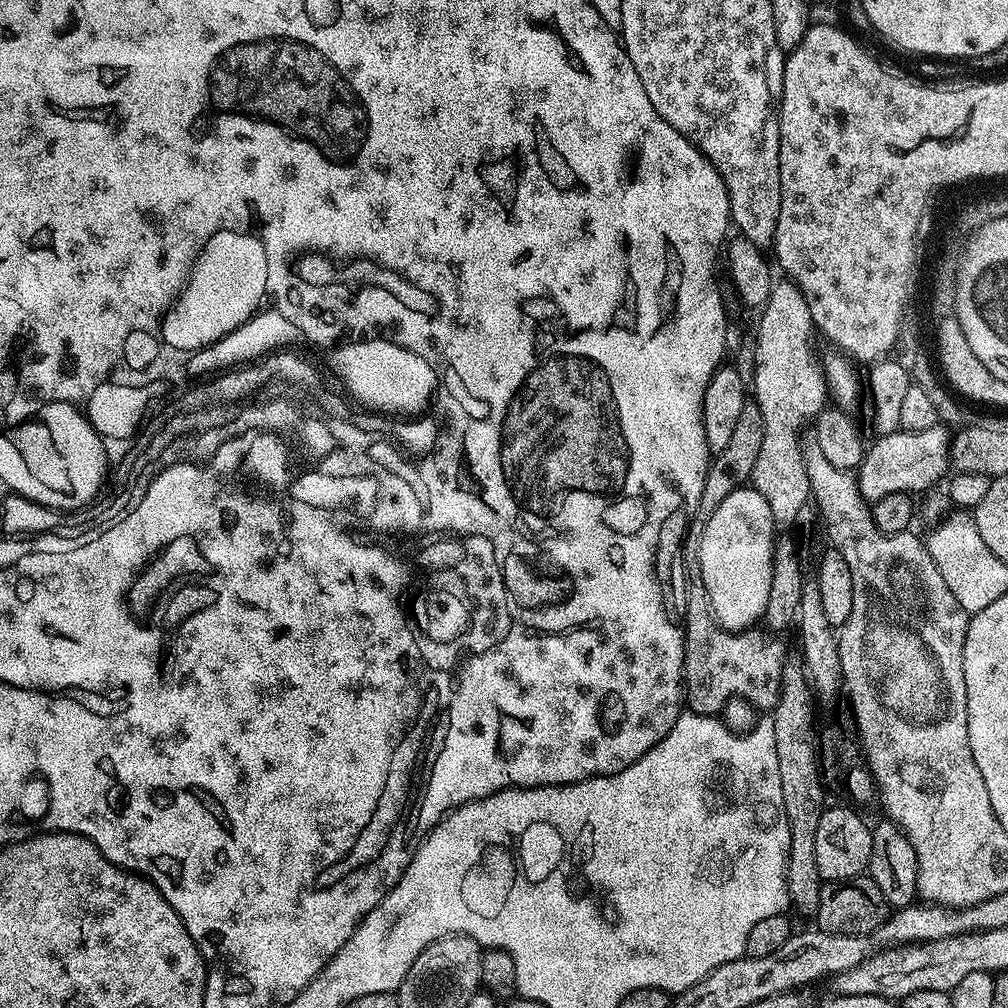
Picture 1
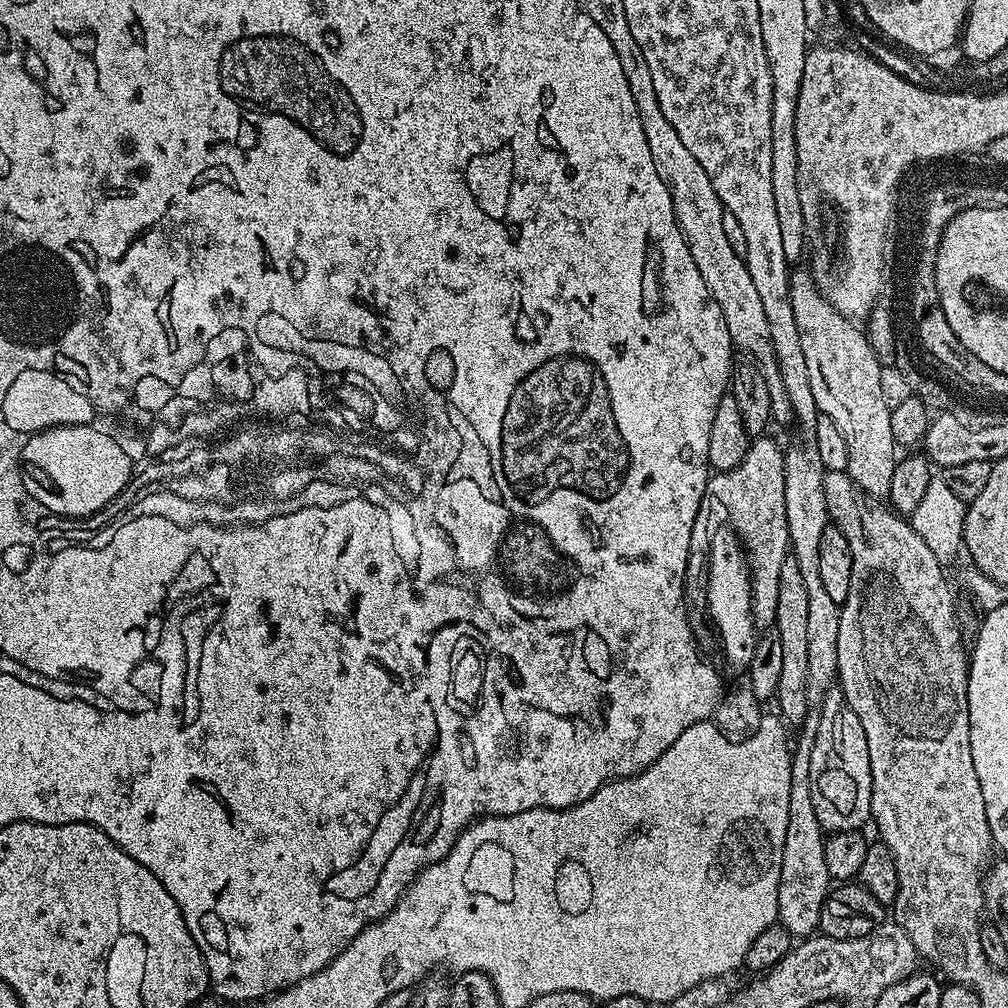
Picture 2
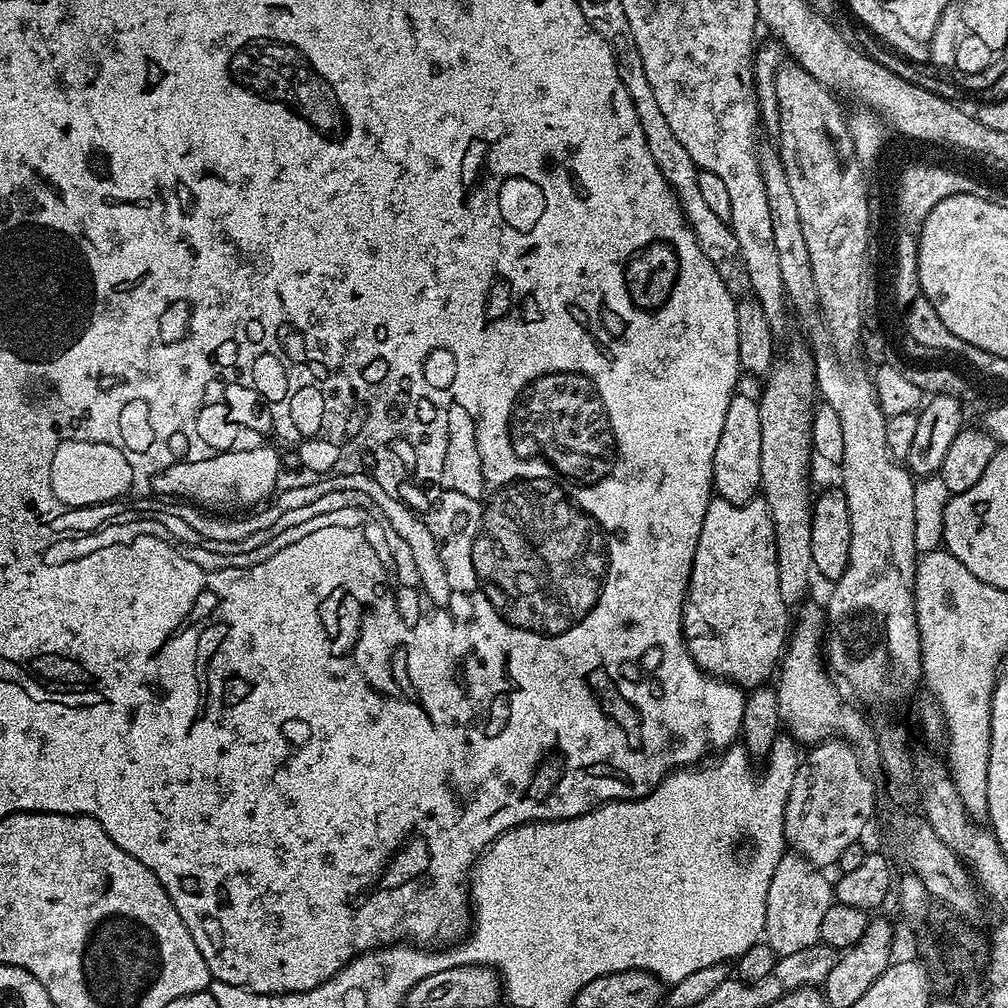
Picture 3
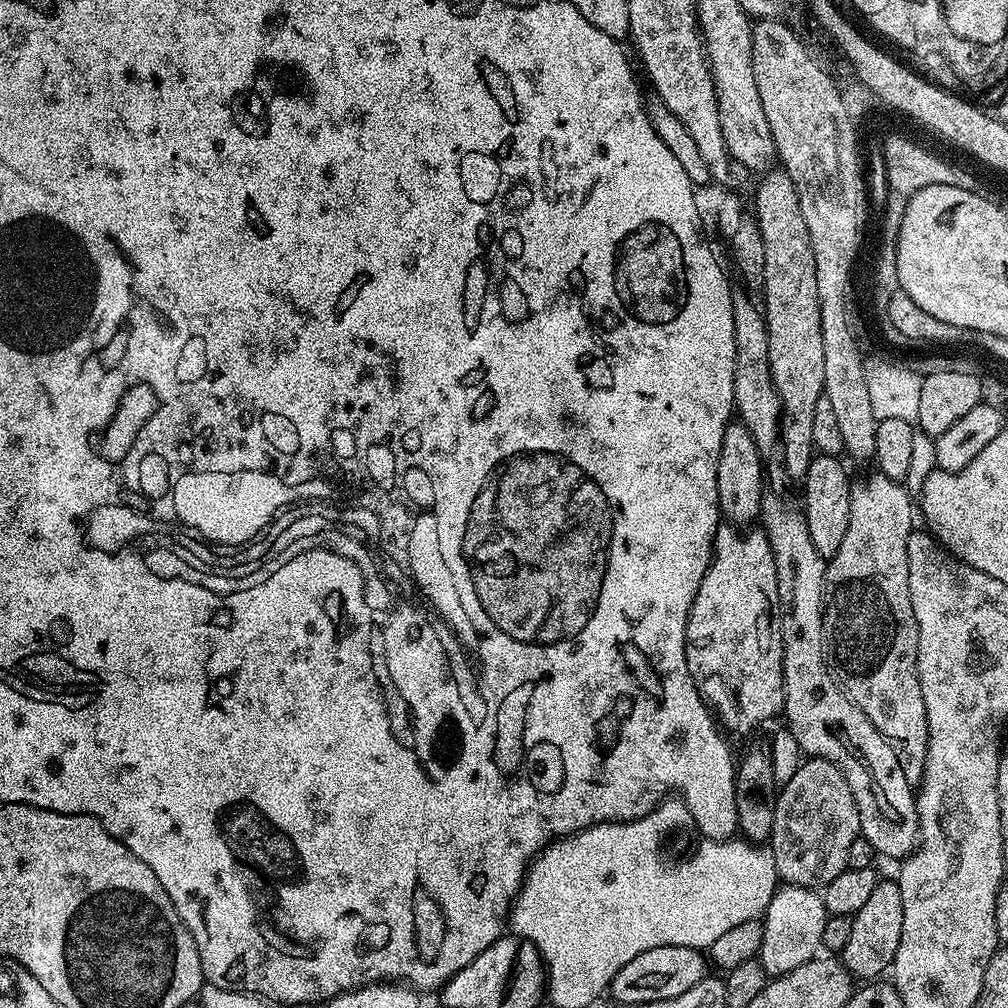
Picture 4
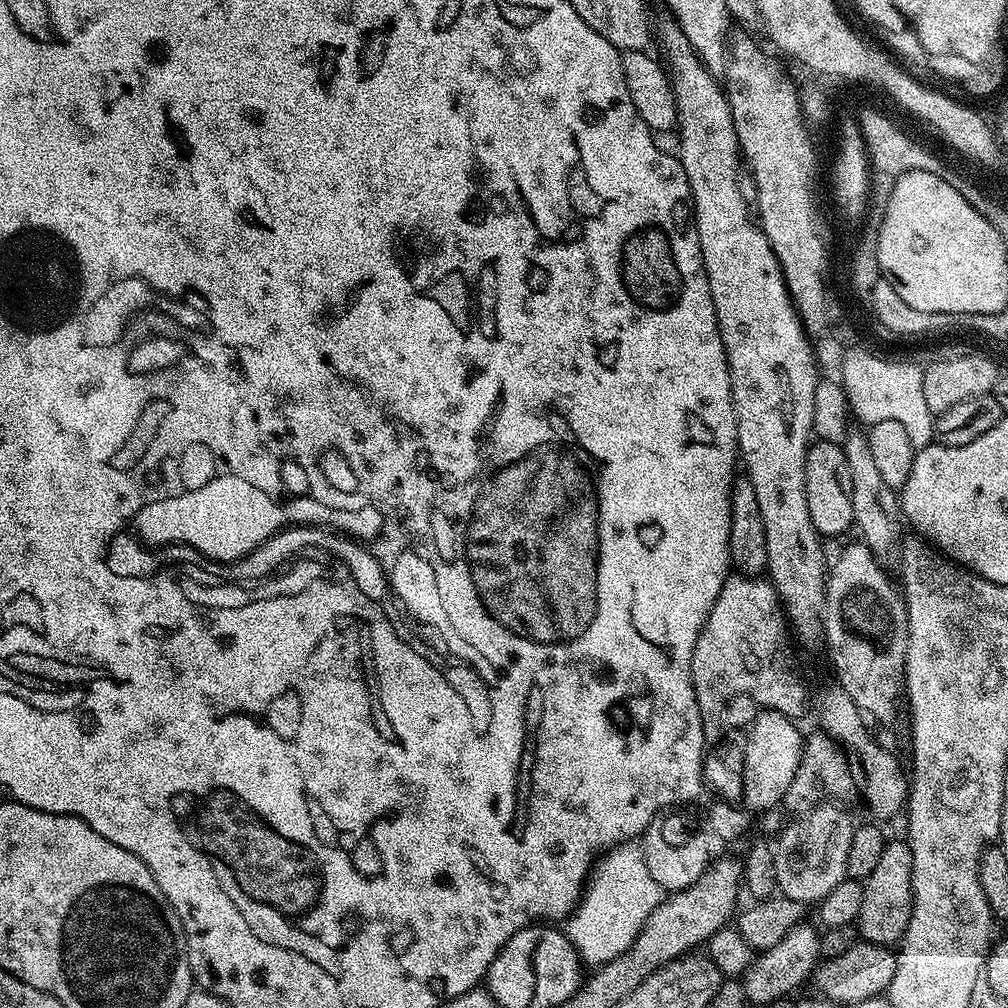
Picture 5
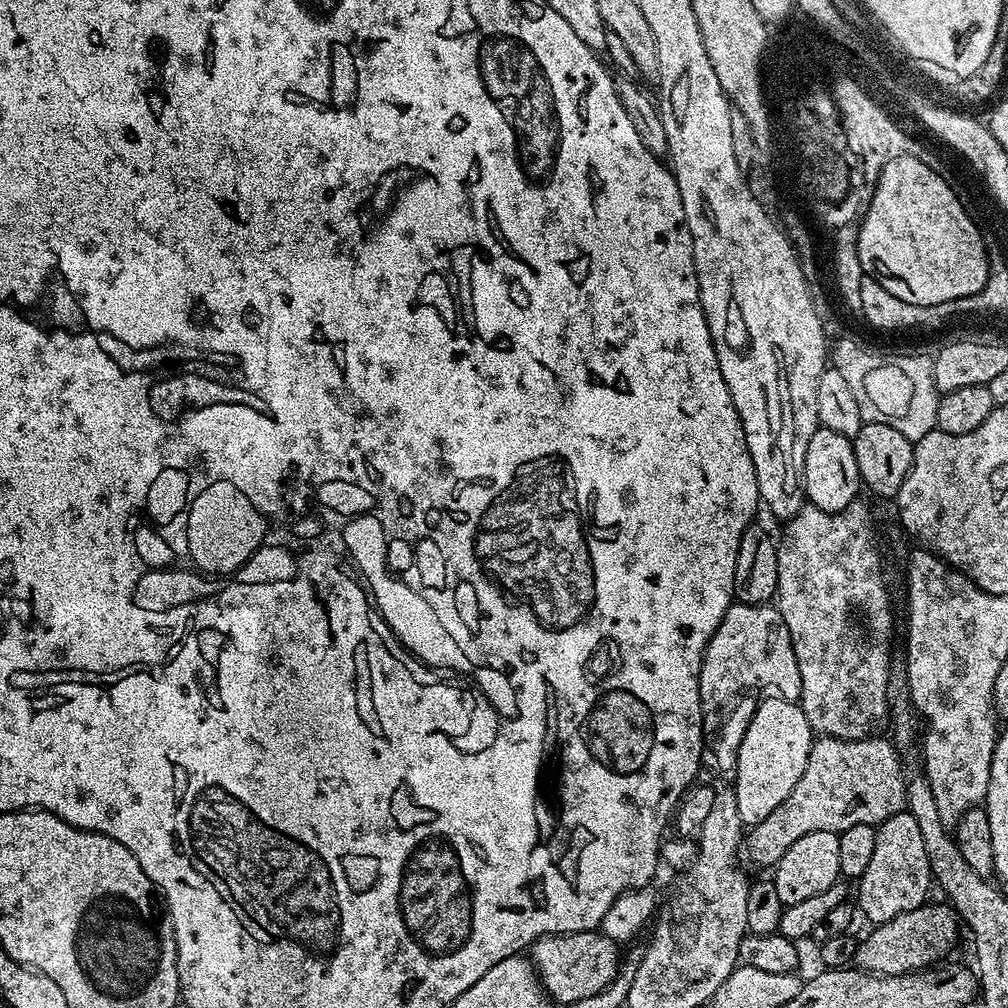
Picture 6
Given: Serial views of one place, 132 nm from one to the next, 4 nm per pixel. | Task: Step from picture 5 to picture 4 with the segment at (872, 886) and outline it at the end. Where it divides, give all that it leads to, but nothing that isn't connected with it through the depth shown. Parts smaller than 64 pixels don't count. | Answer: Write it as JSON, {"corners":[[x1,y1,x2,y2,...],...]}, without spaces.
{"corners":[[881,879,874,886,870,898,858,910,858,914,852,917,852,929,850,938,846,942,842,953,842,963,846,969,857,981,872,982,891,969,894,958,898,954,898,942,902,942,902,894,900,893,899,883,895,879]]}

